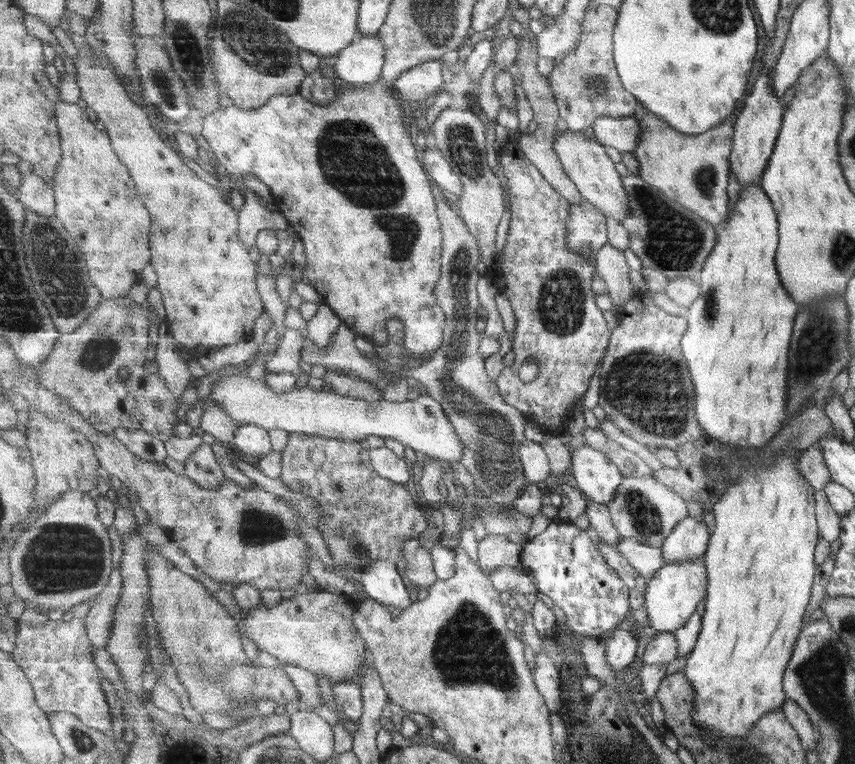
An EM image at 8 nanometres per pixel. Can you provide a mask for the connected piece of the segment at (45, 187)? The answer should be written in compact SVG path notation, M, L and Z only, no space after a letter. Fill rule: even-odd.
M31 172L22 177L17 197L27 206L41 216L55 216L56 196L51 184L47 184L40 176Z

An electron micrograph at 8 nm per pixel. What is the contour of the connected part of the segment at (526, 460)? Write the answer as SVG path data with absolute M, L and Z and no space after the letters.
M525 440L520 447L520 456L529 483L537 484L537 482L550 481L553 473L541 442Z

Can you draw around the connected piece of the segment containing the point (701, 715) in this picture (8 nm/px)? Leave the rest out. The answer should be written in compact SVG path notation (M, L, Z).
M791 445L781 446L785 453L779 455L770 467L745 467L739 478L730 484L722 497L712 504L711 512L714 516L713 531L711 531L710 546L707 549L704 561L708 574L708 595L706 596L705 611L702 614L702 629L695 645L689 654L684 668L684 673L691 681L696 692L695 708L693 711L694 723L700 728L707 745L717 741L717 736L735 737L743 739L752 730L755 722L758 722L764 714L780 710L786 699L782 689L782 674L787 666L787 661L792 655L792 650L801 628L801 618L805 612L805 606L809 602L809 589L813 580L813 572L817 565L814 563L814 546L817 544L818 528L814 517L814 490L809 486L806 478L796 469L795 449Z

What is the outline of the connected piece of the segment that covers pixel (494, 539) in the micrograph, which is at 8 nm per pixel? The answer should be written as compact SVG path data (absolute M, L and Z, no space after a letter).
M487 533L478 543L478 565L486 574L502 566L521 566L523 548L505 534Z

